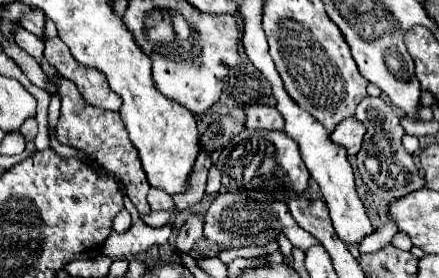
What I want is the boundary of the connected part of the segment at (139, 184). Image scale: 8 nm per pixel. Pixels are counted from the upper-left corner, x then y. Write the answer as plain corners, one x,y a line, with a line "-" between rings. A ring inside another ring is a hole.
52,77
50,83
54,83
56,93
60,97
60,119
56,125
56,133
58,133
58,141
62,145
70,145
76,147
80,151
84,151
90,159
94,159
100,167
116,173
118,177
122,177
128,197
134,203
134,207
142,213
148,215
150,213
150,205
146,201
146,193
150,189
144,169
140,165
136,147
132,145
132,141
128,139
128,133
124,129
124,123
120,121
120,115
116,111
104,111
104,109
96,109
92,105
88,105
84,101
84,97
78,93
76,85
72,85
72,81
64,79
64,77

